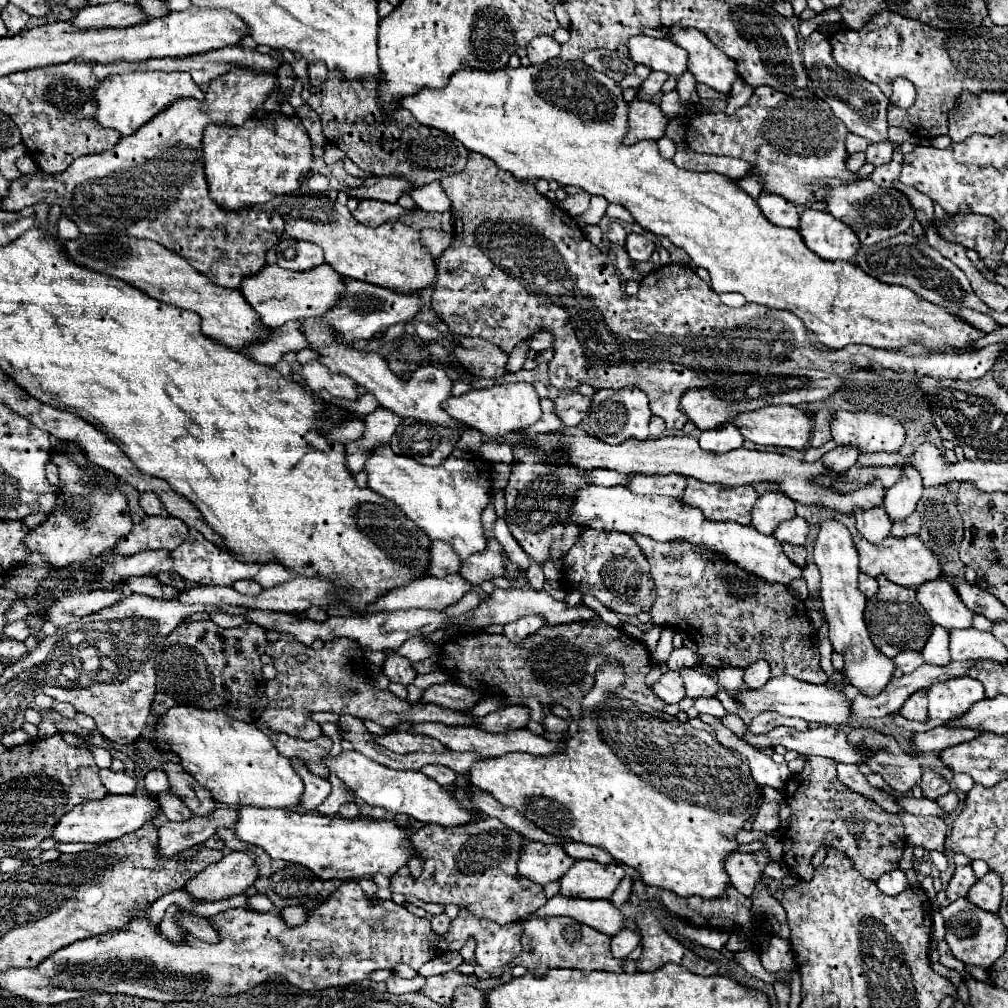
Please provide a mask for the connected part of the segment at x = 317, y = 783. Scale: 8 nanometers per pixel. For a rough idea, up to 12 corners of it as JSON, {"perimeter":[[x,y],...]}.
{"perimeter":[[302,762],[292,766],[304,780],[300,808],[316,810],[330,794],[330,782],[310,774]]}

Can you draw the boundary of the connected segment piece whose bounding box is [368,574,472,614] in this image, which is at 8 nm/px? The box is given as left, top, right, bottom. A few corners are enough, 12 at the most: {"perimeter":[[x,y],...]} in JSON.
{"perimeter":[[460,574],[420,578],[382,596],[368,612],[446,610],[472,584]]}

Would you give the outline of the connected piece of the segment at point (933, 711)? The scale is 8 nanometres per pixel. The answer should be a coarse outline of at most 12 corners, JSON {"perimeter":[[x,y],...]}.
{"perimeter":[[970,676],[928,690],[928,728],[944,726],[984,698]]}

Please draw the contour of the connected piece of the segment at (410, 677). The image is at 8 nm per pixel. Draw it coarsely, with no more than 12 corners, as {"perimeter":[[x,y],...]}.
{"perimeter":[[390,652],[384,674],[390,682],[412,684],[416,672],[408,658]]}

